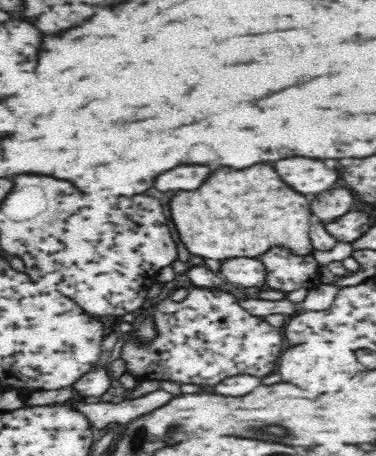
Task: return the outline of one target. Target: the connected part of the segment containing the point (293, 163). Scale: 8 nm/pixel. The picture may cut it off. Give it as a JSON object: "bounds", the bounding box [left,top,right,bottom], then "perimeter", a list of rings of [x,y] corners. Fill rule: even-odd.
{"bounds":[271,159,337,195],"perimeter":[[[281,159],[271,163],[277,175],[297,193],[301,195],[319,195],[323,191],[333,189],[337,183],[337,173],[327,169],[323,161],[313,161],[313,159]]]}

